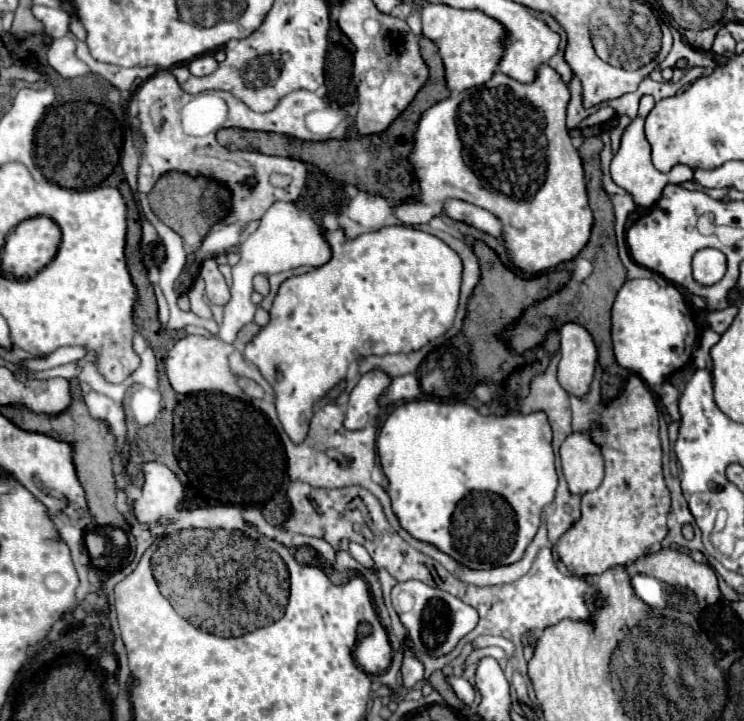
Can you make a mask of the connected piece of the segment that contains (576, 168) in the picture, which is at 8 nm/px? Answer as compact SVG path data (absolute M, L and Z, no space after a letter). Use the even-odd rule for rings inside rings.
M540 65L536 71L536 79L528 85L496 71L492 79L480 87L466 89L458 95L452 95L440 103L434 103L418 121L414 135L414 149L410 155L410 163L414 167L414 175L420 183L420 201L418 203L400 203L394 209L395 216L404 225L422 225L432 219L432 215L440 215L440 207L444 199L462 199L466 203L478 205L492 215L496 215L502 223L502 241L506 247L508 259L524 273L536 275L538 271L546 271L560 263L572 261L588 243L592 229L592 211L588 207L588 195L584 185L582 159L578 151L572 147L568 129L566 129L566 105L570 101L570 91L562 83L560 75L548 67ZM468 147L474 151L486 149L486 153L478 155L472 163L468 157ZM500 151L502 171L490 163L496 175L494 179L486 179L482 171L478 173L478 163L482 165L484 155Z

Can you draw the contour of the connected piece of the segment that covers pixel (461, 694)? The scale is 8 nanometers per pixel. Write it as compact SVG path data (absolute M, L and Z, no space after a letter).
M454 677L454 679L450 681L450 685L452 685L454 693L458 695L458 699L460 699L462 703L472 705L472 701L474 701L474 689L472 689L472 685L470 685L466 679L462 679L462 677Z

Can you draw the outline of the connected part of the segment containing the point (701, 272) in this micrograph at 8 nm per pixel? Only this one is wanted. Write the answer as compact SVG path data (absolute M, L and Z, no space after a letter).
M702 249L692 261L694 281L702 287L716 285L725 275L727 262L725 255L716 249Z

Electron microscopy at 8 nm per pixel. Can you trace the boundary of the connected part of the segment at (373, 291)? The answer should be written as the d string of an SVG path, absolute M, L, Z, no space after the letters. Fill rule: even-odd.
M398 225L398 227L384 227L384 229L378 229L374 233L364 233L360 237L356 237L354 241L348 241L344 237L342 231L326 231L326 237L328 237L328 243L332 247L332 259L306 273L306 275L298 275L298 277L290 277L282 283L280 291L274 299L274 307L270 309L270 323L266 327L260 329L260 333L246 345L244 349L244 355L250 363L254 363L262 377L272 385L274 389L274 397L276 397L276 413L278 413L278 419L284 427L284 431L288 433L288 437L294 441L294 443L302 443L306 439L306 433L308 433L308 423L310 423L310 417L312 417L312 409L314 405L334 387L338 385L344 377L346 377L346 371L350 367L352 361L358 361L358 357L368 357L370 355L386 355L386 353L412 353L412 351L418 351L420 347L424 347L426 343L430 343L432 339L444 335L450 327L452 327L452 319L456 315L456 307L458 307L458 291L460 291L460 281L462 281L462 261L460 257L444 243L440 241L438 237L430 235L430 233L424 233L420 229L414 229L414 227L404 227L404 225ZM274 369L280 369L282 371L282 381L276 381L276 371Z

